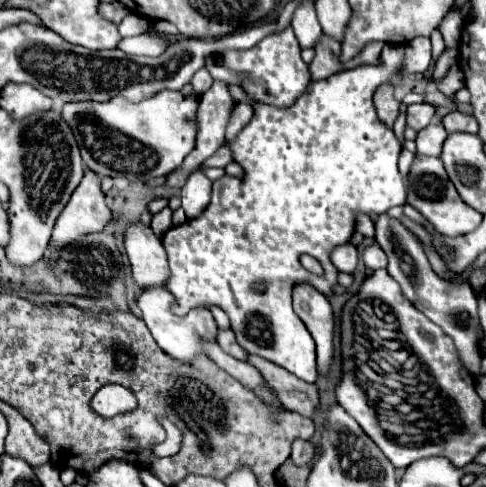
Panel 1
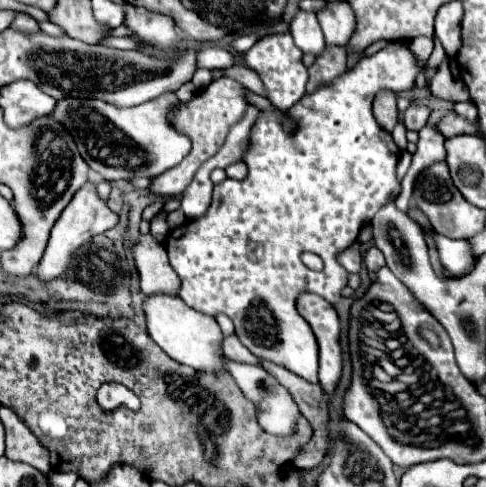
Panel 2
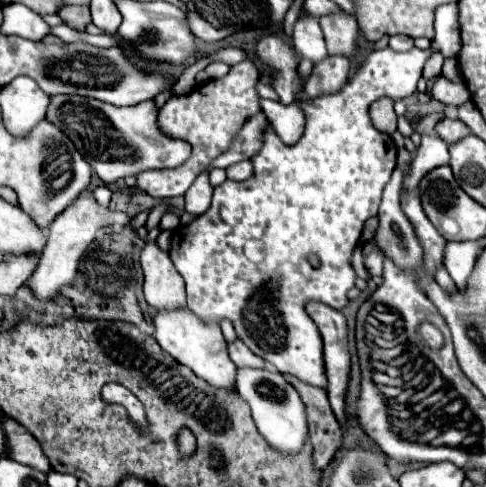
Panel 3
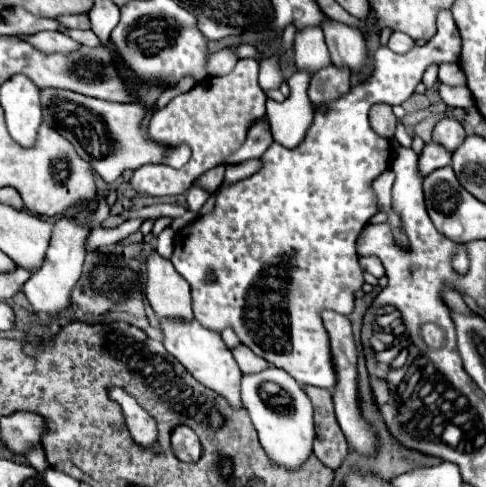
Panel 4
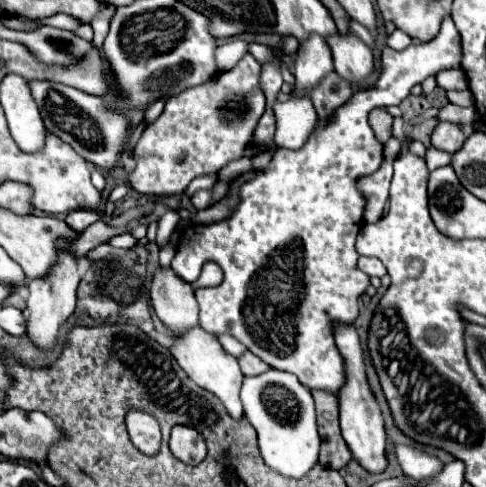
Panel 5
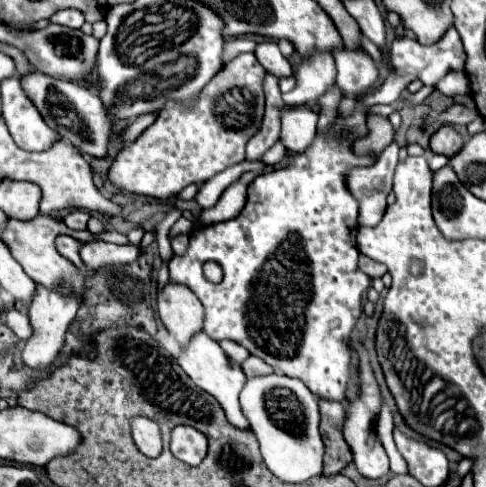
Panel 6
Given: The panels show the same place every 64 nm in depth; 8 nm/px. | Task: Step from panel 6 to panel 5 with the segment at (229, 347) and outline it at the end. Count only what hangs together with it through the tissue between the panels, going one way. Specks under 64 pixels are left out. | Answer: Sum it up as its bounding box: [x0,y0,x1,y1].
[218,336,246,358]

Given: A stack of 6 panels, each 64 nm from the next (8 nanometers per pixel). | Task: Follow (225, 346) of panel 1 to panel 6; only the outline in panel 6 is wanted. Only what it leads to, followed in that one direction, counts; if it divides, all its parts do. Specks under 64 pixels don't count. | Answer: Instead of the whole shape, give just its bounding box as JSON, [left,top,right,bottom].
[242,356,274,378]

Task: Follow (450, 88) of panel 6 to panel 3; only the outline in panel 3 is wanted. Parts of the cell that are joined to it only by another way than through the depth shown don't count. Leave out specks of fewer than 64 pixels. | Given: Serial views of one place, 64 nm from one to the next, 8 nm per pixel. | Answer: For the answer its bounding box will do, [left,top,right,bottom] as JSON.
[442,58,462,82]

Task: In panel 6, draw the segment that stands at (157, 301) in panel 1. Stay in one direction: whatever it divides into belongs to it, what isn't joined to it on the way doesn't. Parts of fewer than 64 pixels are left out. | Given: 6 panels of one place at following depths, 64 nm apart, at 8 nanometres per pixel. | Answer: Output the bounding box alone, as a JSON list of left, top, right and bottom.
[178,332,250,430]

